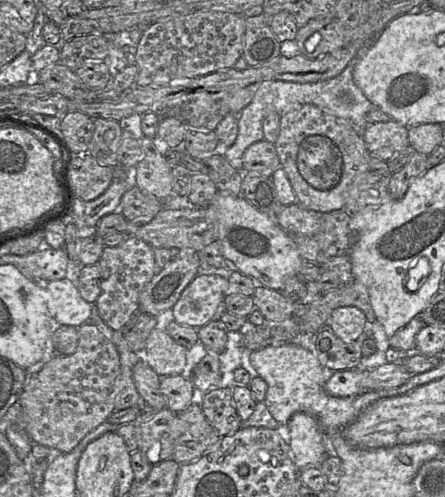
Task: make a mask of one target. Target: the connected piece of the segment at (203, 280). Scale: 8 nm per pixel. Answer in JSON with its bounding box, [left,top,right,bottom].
[163,274,228,329]

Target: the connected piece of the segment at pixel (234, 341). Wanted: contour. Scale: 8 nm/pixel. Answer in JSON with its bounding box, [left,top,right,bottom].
[218,332,256,389]

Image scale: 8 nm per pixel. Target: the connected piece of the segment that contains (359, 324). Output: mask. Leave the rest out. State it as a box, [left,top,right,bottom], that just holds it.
[327,306,367,342]

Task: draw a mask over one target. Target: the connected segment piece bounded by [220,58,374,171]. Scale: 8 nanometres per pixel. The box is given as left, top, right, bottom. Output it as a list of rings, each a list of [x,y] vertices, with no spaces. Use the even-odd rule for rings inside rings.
[[[356,58],[336,77],[319,82],[293,82],[283,80],[264,81],[255,92],[250,103],[238,114],[238,132],[234,143],[221,152],[237,170],[243,171],[243,154],[251,144],[264,139],[263,119],[266,114],[275,111],[285,114],[304,104],[313,104],[348,122],[356,131],[362,132],[367,125],[367,113],[374,106],[353,80],[353,68]]]

